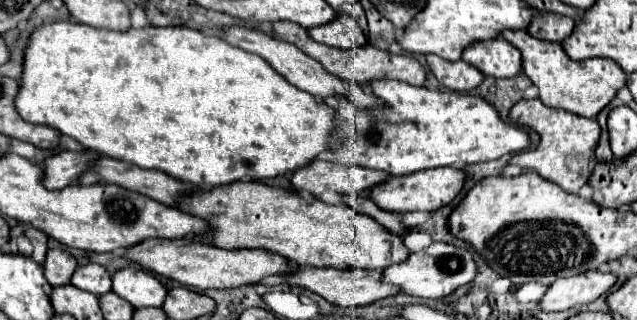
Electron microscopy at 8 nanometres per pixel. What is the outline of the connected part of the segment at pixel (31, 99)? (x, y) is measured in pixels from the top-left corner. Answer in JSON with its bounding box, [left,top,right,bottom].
[16,21,334,187]

